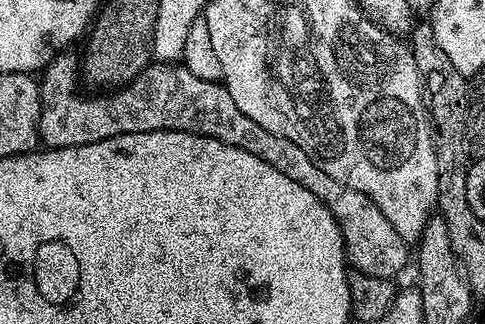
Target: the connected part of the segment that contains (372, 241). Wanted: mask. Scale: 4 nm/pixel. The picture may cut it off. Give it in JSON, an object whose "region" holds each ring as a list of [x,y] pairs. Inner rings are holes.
{"region":[[[62,51],[40,74],[41,114],[37,135],[42,146],[79,147],[115,135],[143,131],[183,131],[219,139],[224,145],[259,155],[263,163],[271,163],[275,171],[283,171],[287,179],[295,179],[299,187],[307,187],[315,199],[322,201],[341,229],[348,264],[356,272],[393,279],[411,261],[406,238],[391,227],[387,215],[367,195],[339,183],[339,179],[331,179],[290,137],[275,135],[267,127],[259,127],[255,119],[243,115],[221,81],[201,79],[181,63],[153,63],[129,84],[106,92],[109,93],[106,97],[84,97],[77,90],[77,73],[79,77],[78,54],[76,57],[73,51]]]}

